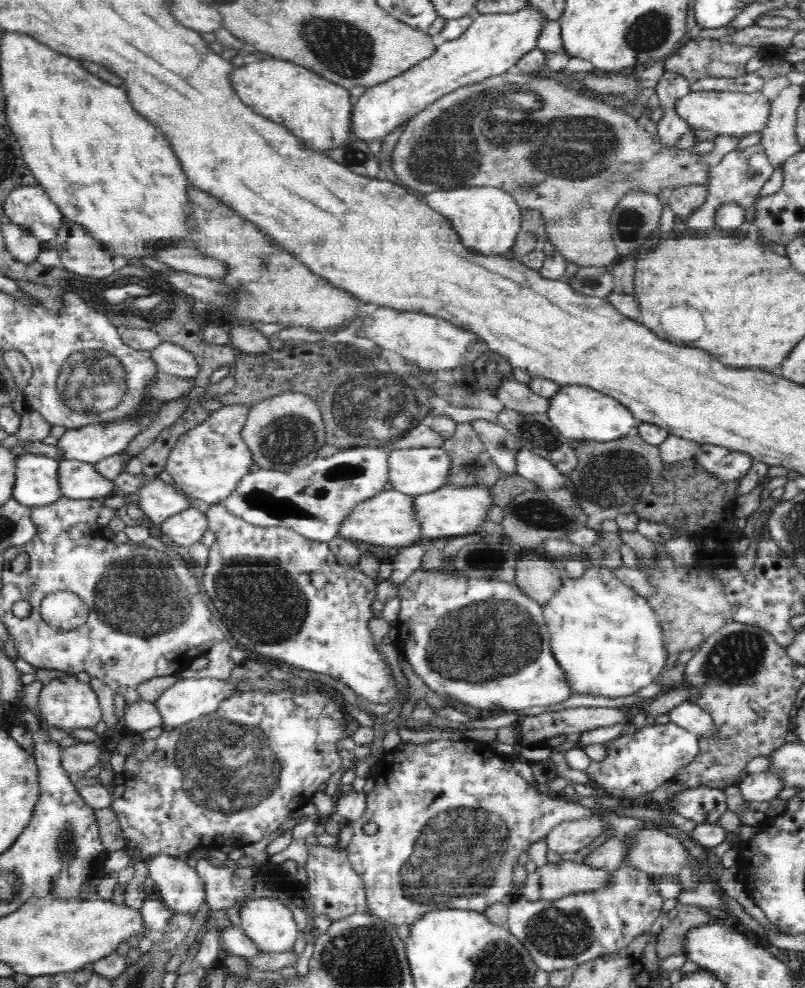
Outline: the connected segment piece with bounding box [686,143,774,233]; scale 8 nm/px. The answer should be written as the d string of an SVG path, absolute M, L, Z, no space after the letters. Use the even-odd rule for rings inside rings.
M760 143L748 146L743 150L729 152L716 166L710 168L710 182L708 182L708 200L698 208L687 220L687 228L692 228L696 233L704 233L715 224L716 212L729 202L736 202L742 209L748 211L764 182L769 180L774 172L774 167L764 153L764 147Z

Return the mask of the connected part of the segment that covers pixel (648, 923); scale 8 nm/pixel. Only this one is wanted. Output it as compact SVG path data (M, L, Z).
M628 862L620 864L611 876L611 883L598 891L572 893L558 900L524 900L523 897L508 900L507 927L528 949L538 970L554 972L562 968L578 967L597 957L607 956L626 948L634 938L647 936L650 928L660 922L659 914L664 906L664 897L658 894L657 880L634 868Z

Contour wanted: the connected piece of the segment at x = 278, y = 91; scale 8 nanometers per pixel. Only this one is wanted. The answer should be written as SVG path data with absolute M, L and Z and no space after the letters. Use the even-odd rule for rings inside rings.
M264 60L236 68L232 74L232 88L254 112L284 124L294 136L302 138L308 148L316 152L331 151L351 139L353 104L347 88L328 82L318 74L292 64L288 60Z

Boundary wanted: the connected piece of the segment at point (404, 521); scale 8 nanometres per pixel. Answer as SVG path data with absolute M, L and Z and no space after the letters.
M384 489L366 503L360 503L359 507L343 520L339 535L342 538L369 542L386 548L388 546L402 548L420 542L420 538L423 539L423 528L419 527L419 516L415 513L414 496L398 492L396 489Z

